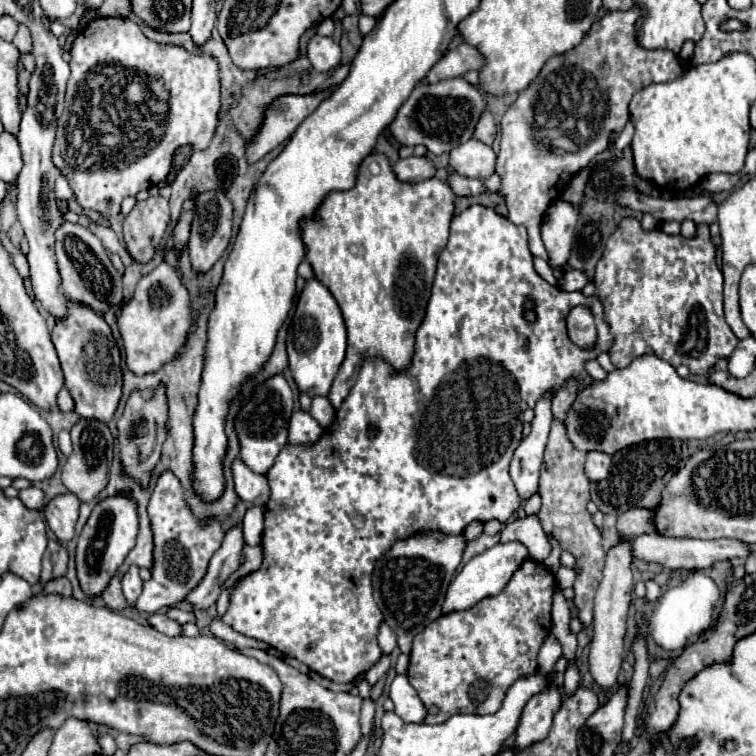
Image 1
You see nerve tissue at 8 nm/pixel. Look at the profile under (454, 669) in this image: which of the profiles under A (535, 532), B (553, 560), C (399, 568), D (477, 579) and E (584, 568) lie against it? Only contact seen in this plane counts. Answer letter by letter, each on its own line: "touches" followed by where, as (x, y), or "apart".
A: touches (536, 560)
B: touches (548, 569)
C: touches (422, 631)
D: touches (490, 595)
E: apart

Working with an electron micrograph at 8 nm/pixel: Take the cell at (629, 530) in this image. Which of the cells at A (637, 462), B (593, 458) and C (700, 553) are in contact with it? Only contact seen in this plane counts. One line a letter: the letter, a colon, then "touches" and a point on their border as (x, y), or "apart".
A: touches (636, 507)
B: apart
C: touches (642, 535)

